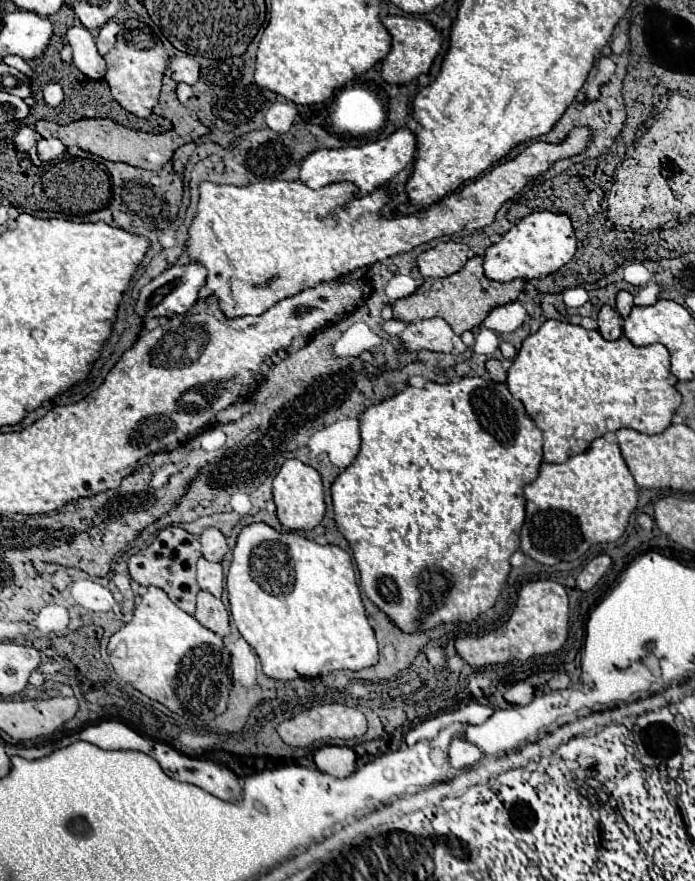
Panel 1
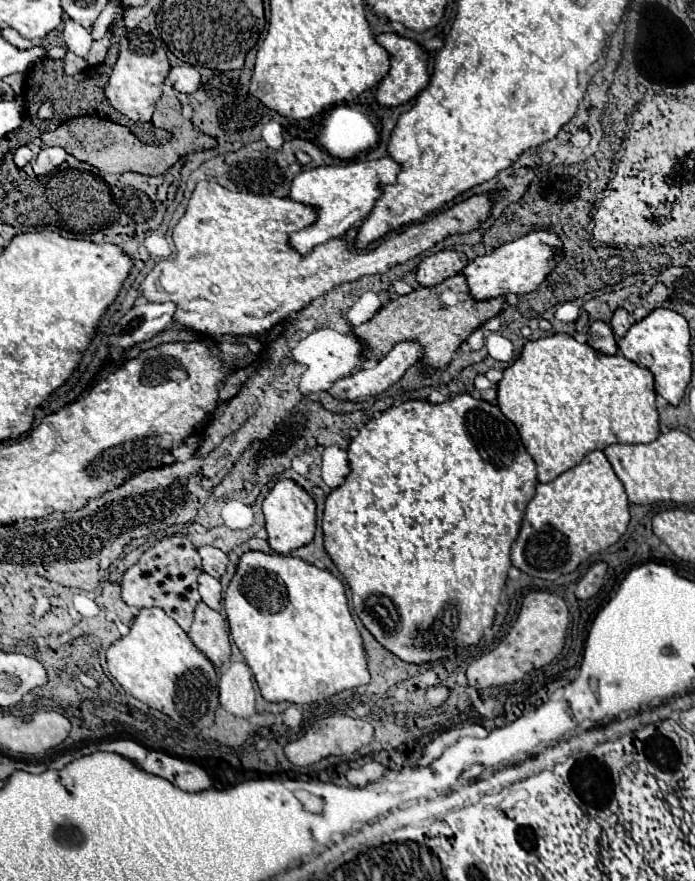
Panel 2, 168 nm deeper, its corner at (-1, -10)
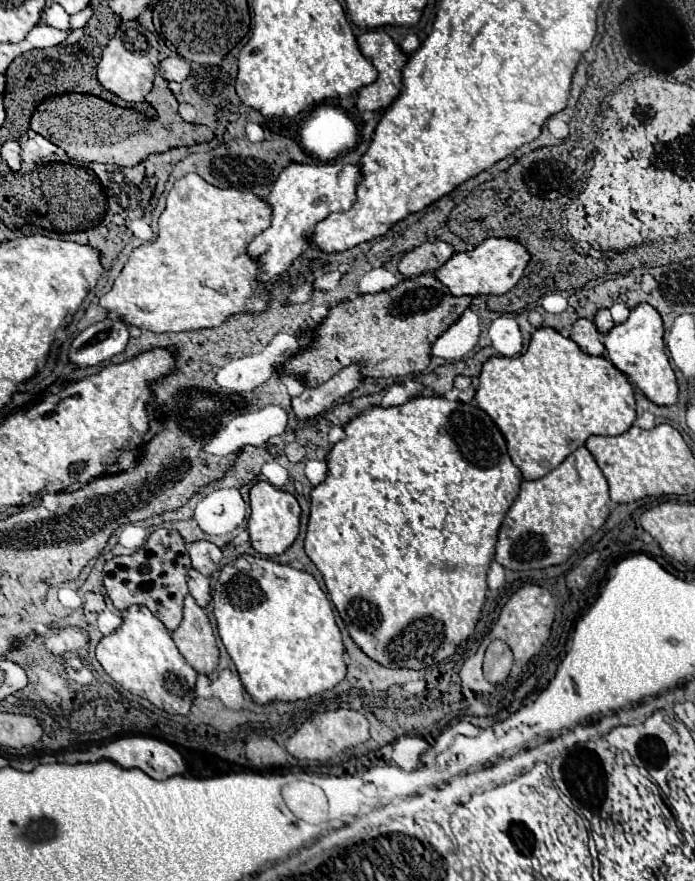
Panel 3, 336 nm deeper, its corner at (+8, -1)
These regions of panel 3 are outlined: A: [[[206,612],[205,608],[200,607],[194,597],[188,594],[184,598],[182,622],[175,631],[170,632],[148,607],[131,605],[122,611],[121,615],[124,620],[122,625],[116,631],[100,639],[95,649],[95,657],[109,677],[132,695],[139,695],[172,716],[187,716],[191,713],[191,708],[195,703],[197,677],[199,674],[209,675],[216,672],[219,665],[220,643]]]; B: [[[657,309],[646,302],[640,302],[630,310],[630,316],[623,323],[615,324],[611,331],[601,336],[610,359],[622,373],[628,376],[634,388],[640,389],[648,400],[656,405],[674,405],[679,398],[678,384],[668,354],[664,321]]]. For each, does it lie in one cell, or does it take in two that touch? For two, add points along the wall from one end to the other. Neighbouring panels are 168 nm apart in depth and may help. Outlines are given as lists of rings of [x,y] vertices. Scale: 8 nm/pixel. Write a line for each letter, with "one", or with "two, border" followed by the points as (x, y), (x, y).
A: two, border (171, 632), (170, 634), (181, 656), (199, 673)
B: one

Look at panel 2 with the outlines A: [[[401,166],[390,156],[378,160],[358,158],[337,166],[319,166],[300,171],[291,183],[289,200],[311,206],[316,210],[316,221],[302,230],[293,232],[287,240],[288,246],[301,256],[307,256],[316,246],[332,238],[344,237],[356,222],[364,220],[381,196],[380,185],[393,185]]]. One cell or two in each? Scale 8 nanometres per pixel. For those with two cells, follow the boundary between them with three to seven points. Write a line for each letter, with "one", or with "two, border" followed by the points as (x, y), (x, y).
A: one

